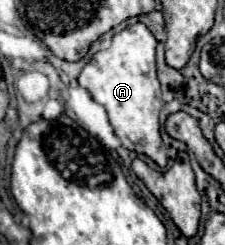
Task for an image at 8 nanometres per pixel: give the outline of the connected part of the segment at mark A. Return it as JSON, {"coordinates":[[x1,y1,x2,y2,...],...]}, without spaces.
{"coordinates":[[135,23,113,35,113,43,105,51,97,51,79,75,79,85,105,107,109,123,115,129,121,145,137,155,147,155,159,167,167,165,165,145,159,133,159,111,163,107,159,97,159,81,155,69,157,39,143,25]]}

